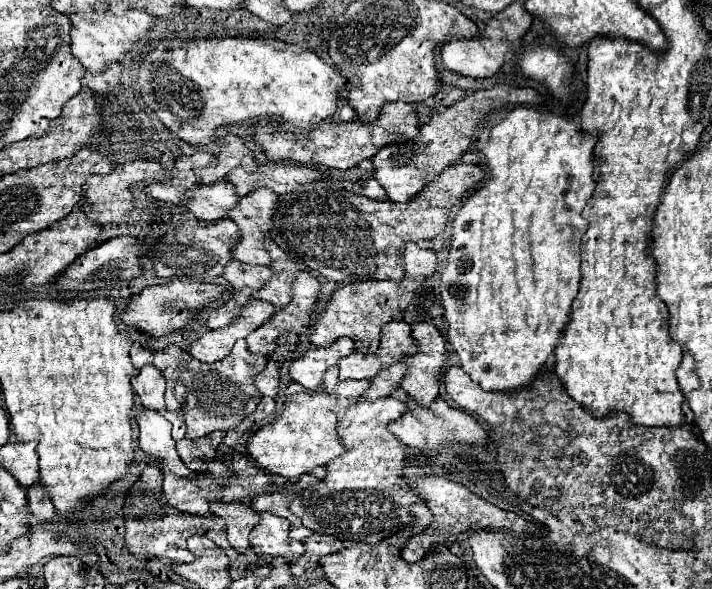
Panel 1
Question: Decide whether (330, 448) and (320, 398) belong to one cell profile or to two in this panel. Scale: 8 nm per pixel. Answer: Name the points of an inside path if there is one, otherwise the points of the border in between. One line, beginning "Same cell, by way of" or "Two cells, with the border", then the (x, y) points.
Same cell, by way of (310, 415)

